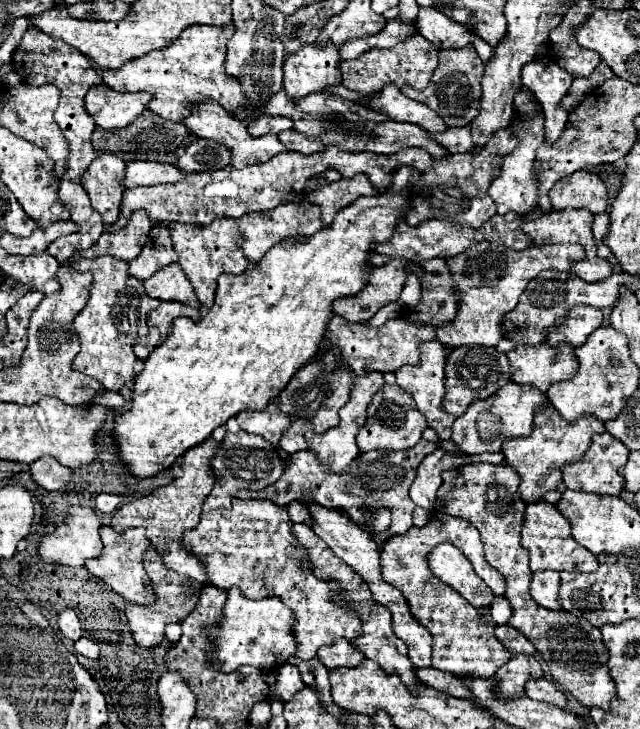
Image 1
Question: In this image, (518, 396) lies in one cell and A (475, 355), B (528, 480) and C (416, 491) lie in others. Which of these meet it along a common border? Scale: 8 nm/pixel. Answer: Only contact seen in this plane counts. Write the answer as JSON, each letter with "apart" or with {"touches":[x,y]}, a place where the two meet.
{"A":{"touches":[482,398]},"B":{"touches":[524,436]},"C":{"touches":[482,453]}}

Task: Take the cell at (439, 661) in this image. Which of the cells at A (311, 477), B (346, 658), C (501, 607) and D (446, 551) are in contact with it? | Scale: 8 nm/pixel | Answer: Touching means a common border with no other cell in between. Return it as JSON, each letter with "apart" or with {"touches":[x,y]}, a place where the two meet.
{"A":{"touches":[400,534]},"B":"apart","C":{"touches":[491,618]},"D":{"touches":[445,582]}}

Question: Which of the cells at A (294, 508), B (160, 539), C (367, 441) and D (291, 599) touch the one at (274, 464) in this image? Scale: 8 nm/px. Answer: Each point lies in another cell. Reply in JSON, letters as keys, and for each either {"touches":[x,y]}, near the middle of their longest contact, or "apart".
{"A":"apart","B":{"touches":[214,476]},"C":"apart","D":{"touches":[221,507]}}

